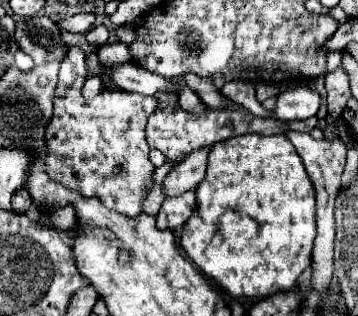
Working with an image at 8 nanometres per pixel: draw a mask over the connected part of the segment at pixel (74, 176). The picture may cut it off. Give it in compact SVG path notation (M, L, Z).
M73 45L67 53L67 59L60 64L57 91L55 91L55 113L51 123L47 125L47 175L65 185L67 189L75 189L81 195L101 197L103 205L115 209L123 215L135 217L141 213L141 201L147 195L147 187L151 185L153 163L149 161L149 145L145 141L145 125L147 117L157 109L155 97L145 97L139 93L127 91L103 91L93 101L85 101L82 87L87 79L85 69L85 53L81 47Z

